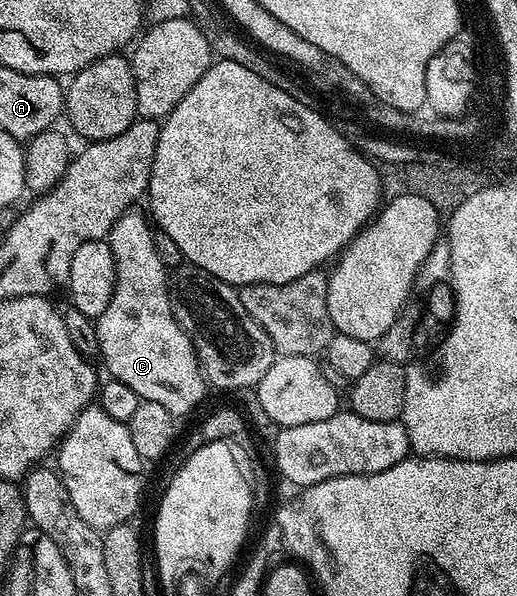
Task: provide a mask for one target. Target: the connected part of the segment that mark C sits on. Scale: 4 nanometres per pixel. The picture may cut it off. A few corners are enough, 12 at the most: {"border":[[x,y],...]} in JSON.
{"border":[[155,229],[110,231],[96,317],[109,379],[182,418],[208,385],[172,314]]}

